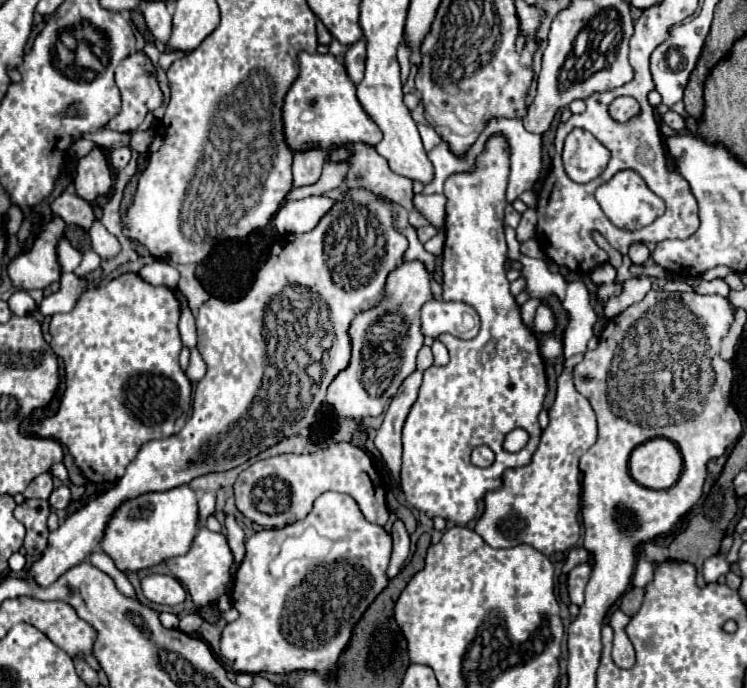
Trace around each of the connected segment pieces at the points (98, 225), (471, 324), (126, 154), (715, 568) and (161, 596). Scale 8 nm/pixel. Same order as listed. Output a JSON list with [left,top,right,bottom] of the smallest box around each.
[[89,221,121,259],[421,299,479,339],[109,147,131,177],[703,555,729,583],[141,575,187,605]]

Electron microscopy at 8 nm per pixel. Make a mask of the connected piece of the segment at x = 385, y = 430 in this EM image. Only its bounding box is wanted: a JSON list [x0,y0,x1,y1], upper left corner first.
[374,371,421,489]

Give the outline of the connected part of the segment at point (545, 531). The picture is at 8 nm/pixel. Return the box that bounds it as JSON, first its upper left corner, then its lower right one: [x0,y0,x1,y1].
[475,355,597,555]

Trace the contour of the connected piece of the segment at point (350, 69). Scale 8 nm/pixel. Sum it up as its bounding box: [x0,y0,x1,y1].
[345,41,365,85]

